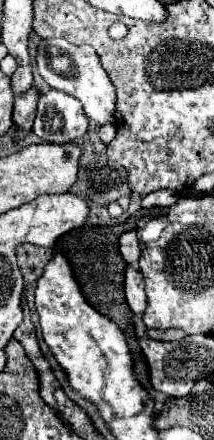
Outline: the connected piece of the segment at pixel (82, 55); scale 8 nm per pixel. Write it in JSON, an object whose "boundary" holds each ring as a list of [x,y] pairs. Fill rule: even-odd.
{"boundary":[[[51,38],[37,46],[37,70],[51,88],[67,92],[67,94],[75,96],[77,100],[81,100],[87,118],[95,120],[97,124],[115,120],[115,116],[113,116],[115,114],[115,88],[113,88],[107,72],[103,70],[99,56],[95,54],[95,50],[91,46],[75,46],[75,44],[67,42],[65,38]],[[57,56],[65,58],[63,68],[57,66]]]}

